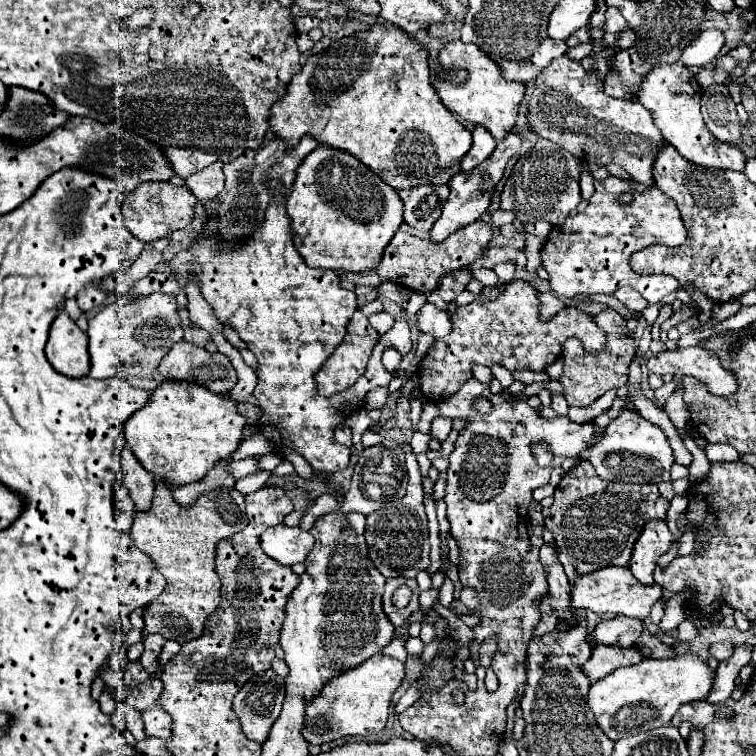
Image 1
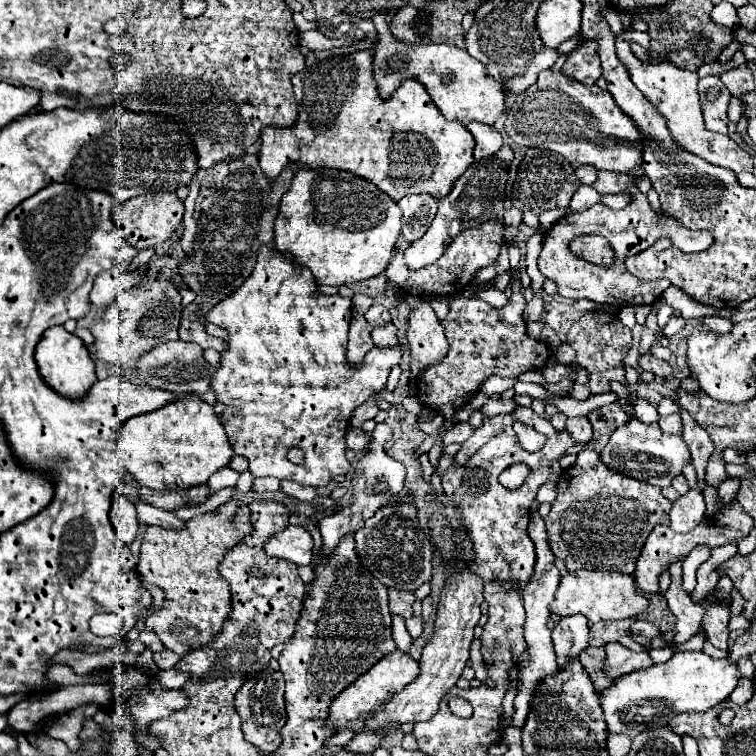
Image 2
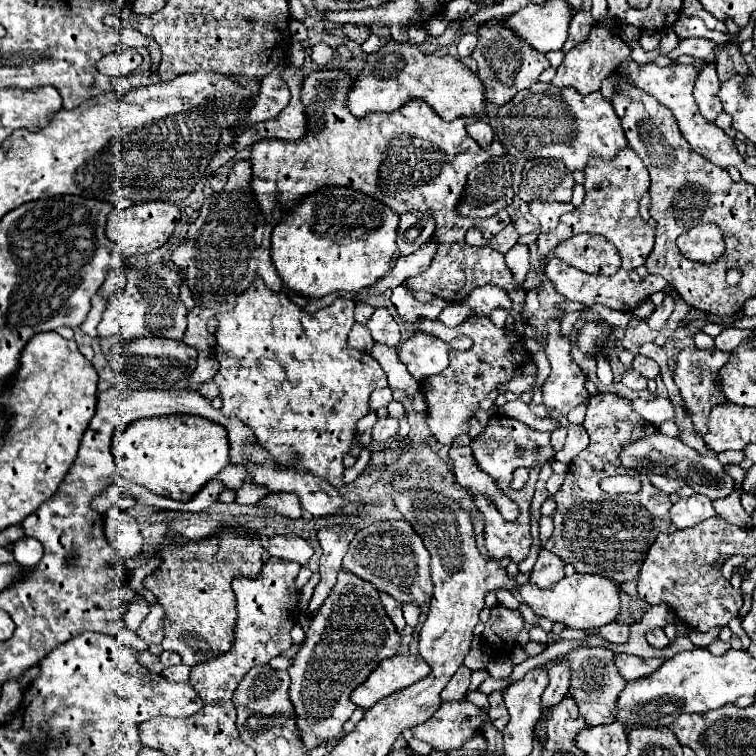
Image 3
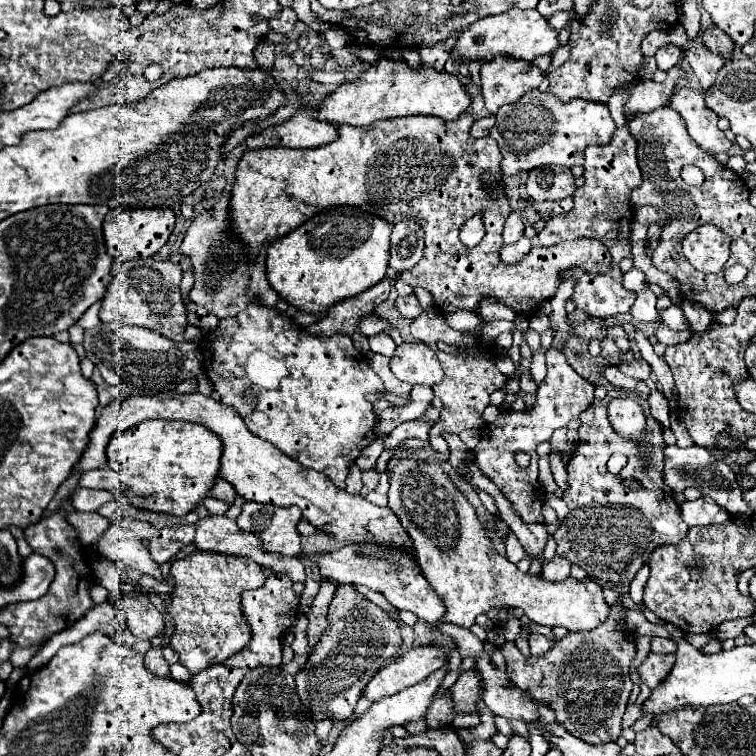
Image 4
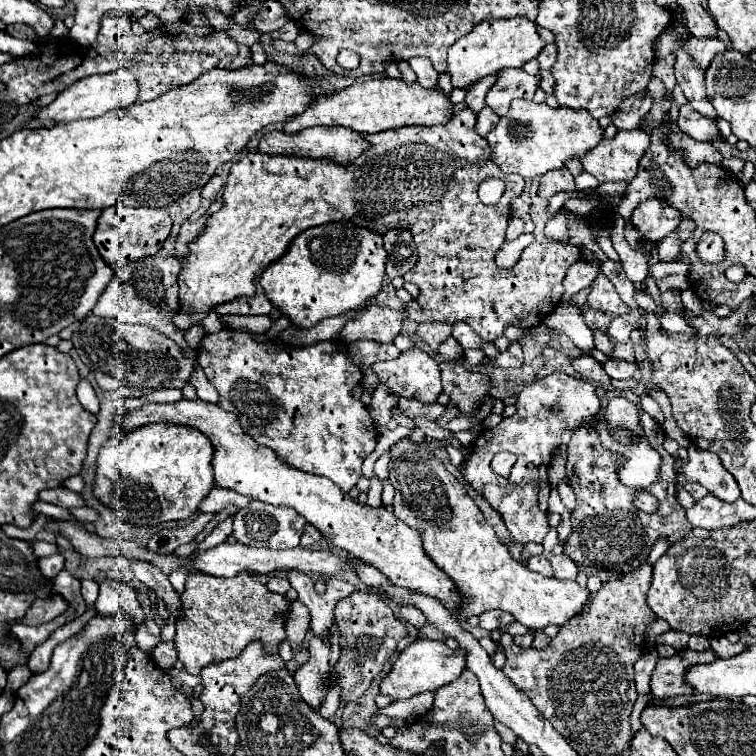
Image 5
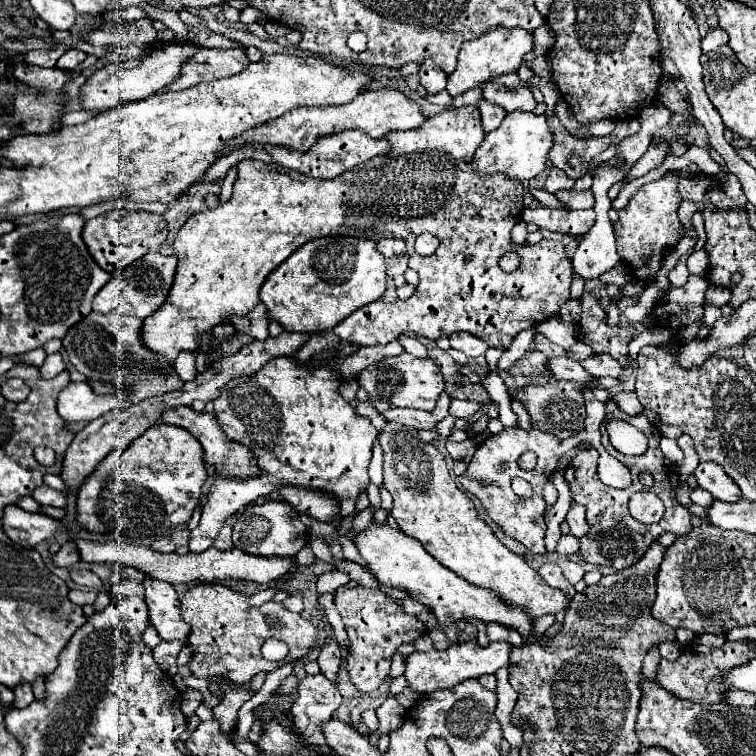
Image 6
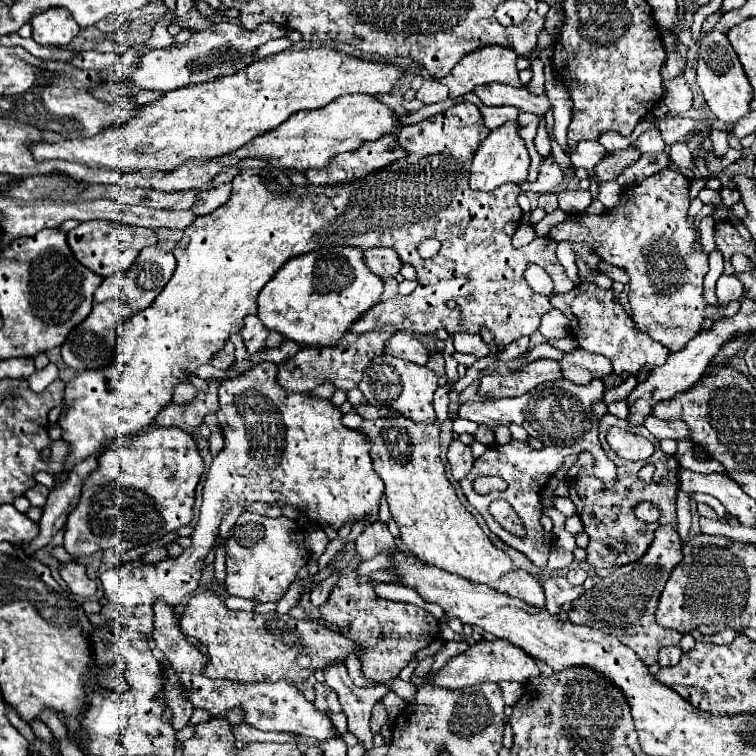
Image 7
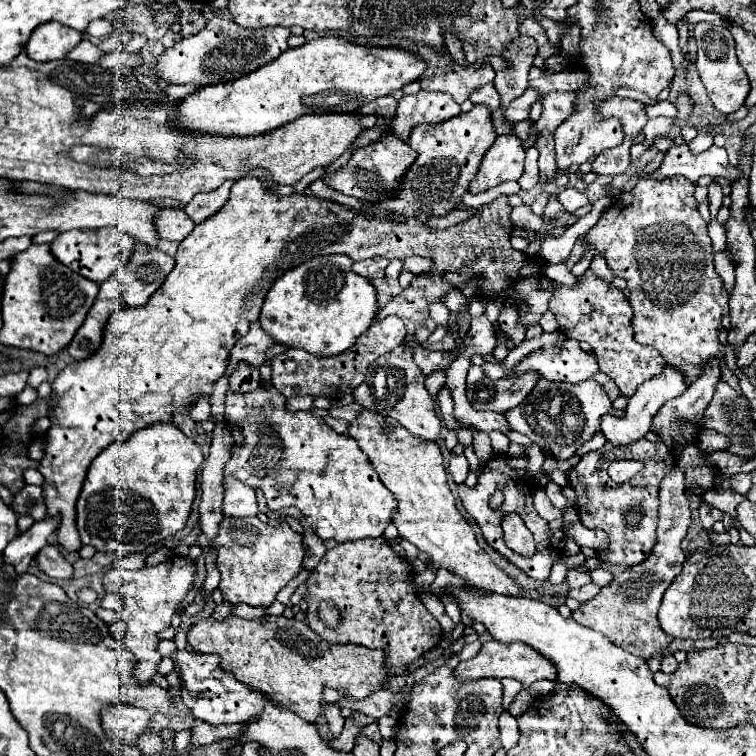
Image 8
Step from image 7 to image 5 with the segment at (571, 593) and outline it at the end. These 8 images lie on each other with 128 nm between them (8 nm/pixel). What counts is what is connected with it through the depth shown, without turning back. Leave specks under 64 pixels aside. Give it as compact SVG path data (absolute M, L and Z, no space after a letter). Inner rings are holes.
M532 556L528 560L528 568L538 572L538 574L542 574L542 576L548 576L548 578L552 576L552 566L550 566L550 562L544 556Z

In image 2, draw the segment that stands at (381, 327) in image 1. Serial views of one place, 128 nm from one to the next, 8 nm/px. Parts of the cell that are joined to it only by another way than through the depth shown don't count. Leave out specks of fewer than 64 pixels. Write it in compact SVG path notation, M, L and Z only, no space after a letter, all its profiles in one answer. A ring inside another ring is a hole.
M374 328L372 340L376 348L392 348L396 346L396 328Z

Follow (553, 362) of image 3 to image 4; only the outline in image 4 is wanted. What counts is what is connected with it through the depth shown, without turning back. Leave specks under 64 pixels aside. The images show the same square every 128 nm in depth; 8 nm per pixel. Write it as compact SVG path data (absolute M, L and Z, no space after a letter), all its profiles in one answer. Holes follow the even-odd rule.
M574 278L560 282L556 296L550 300L550 306L552 306L550 326L554 328L554 344L546 352L547 374L538 385L536 400L532 408L526 408L522 412L512 412L512 410L502 412L496 422L480 428L480 444L474 448L476 466L502 490L502 494L510 500L512 508L522 518L522 522L544 522L542 506L544 506L546 496L542 494L542 486L538 482L536 446L550 440L556 428L566 427L572 418L578 418L578 414L584 412L594 400L594 386L588 380L584 380L578 372L574 372L562 354L564 340L568 338L568 318L566 318L564 304L566 300L572 298L574 284L576 284ZM516 452L526 452L532 456L530 468L520 468L514 462Z

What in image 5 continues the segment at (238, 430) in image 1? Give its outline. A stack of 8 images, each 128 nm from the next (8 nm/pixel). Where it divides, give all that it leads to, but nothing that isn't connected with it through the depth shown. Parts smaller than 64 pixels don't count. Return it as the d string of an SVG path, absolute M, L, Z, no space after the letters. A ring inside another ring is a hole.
M146 424L128 432L128 436L114 436L102 446L92 494L112 512L122 512L124 522L136 526L186 520L214 486L210 460L212 444L204 440L202 432L180 424Z

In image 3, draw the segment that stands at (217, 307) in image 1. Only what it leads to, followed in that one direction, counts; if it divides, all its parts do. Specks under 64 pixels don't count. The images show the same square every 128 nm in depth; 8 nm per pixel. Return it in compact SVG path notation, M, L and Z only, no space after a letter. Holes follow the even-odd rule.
M256 280L238 300L236 300L236 308L226 312L226 314L220 314L216 316L218 318L218 330L216 330L216 346L214 346L214 358L220 362L220 368L214 376L214 382L218 384L220 388L220 398L222 398L222 412L226 416L234 414L238 416L240 420L244 420L244 424L248 424L254 432L256 432L256 438L260 440L260 444L264 444L264 448L268 448L268 452L272 452L272 456L276 456L276 460L280 460L280 464L284 466L292 466L292 468L300 468L302 472L312 472L324 480L328 480L332 486L344 486L342 482L342 472L344 472L344 464L342 464L342 458L350 452L350 448L356 444L356 422L360 418L364 418L368 412L370 412L370 394L376 390L376 388L386 388L388 382L386 382L386 374L384 370L380 368L380 364L370 356L370 354L364 354L364 352L358 352L354 348L348 346L348 332L354 324L354 304L352 300L336 300L332 306L326 306L314 314L308 314L304 312L300 306L296 306L294 302L290 302L286 298L286 294L276 294L272 290L268 290L264 286L262 280Z

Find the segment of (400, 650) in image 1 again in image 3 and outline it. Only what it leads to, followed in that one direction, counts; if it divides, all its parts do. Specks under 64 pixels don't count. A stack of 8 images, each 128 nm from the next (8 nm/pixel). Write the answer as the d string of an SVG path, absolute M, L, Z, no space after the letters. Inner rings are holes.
M379 592L379 596L384 610L386 610L386 614L390 616L390 620L392 620L394 626L396 626L396 630L400 632L400 630L404 628L404 624L406 624L406 622L404 622L402 604L384 592Z

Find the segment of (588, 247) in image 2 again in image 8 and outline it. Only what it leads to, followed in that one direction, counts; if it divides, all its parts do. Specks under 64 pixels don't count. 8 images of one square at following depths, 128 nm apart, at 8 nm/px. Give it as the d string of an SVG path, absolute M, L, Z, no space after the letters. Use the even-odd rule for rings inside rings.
M474 106L470 112L458 114L456 118L448 120L446 124L438 124L436 128L430 128L428 124L414 128L410 136L410 146L418 152L418 158L416 164L412 164L410 172L404 176L404 184L400 184L398 196L392 200L376 202L366 210L352 210L342 204L322 200L314 194L280 196L264 192L262 182L254 176L246 176L234 182L228 202L214 216L196 224L194 230L180 242L176 252L176 266L166 276L164 284L154 292L152 300L148 300L148 304L144 304L142 308L126 308L112 314L104 328L104 340L94 356L72 362L52 382L52 396L48 404L49 418L53 424L46 432L44 460L50 462L54 482L52 486L42 486L42 498L46 504L46 516L60 516L56 540L64 550L78 552L82 548L76 530L76 500L80 496L90 462L110 442L114 442L114 432L116 442L124 442L140 428L158 422L172 422L172 414L178 408L190 408L200 398L210 398L214 382L226 372L230 350L234 348L238 338L248 332L250 324L258 320L260 306L272 284L282 274L304 264L310 258L324 254L346 254L354 262L372 256L386 256L388 260L404 260L408 256L430 258L434 262L432 270L416 276L408 288L392 298L378 312L378 320L396 314L404 320L422 324L428 318L430 302L440 300L442 294L448 290L458 290L464 282L468 282L468 278L476 278L482 296L502 298L506 302L514 300L514 304L530 306L532 312L520 316L520 322L524 326L536 324L540 320L540 316L548 310L550 300L548 292L540 292L538 286L538 280L542 278L542 262L536 262L524 252L518 252L510 246L510 232L514 226L508 216L512 208L506 196L500 196L492 204L482 206L480 214L472 220L446 230L428 232L428 228L420 224L420 220L428 220L428 216L442 216L444 212L454 210L462 194L468 190L470 180L478 172L482 156L496 140L490 114L492 112L488 108ZM480 274L484 274L486 280L482 280Z

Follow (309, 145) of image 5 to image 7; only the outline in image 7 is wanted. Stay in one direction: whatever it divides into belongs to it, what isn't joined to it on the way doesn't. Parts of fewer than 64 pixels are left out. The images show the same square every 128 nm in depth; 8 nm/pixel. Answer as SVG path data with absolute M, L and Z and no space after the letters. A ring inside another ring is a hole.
M384 134L374 142L362 144L356 152L336 156L336 160L332 160L332 164L328 164L328 168L312 170L306 174L306 178L314 186L348 184L352 180L366 178L372 172L380 172L404 156L406 156L406 152L398 144L396 134Z

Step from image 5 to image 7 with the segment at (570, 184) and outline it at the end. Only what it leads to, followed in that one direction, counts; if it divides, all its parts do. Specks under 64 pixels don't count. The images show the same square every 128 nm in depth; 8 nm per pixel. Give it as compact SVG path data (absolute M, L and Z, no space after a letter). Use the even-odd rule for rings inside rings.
M550 154L550 156L546 156L546 158L544 158L538 178L536 178L534 182L524 180L524 182L522 182L522 184L518 184L518 186L520 186L520 190L522 190L522 192L528 192L528 190L530 190L530 192L544 194L544 192L556 192L556 190L558 190L558 186L562 184L562 180L564 180L564 174L562 174L560 166L556 164L556 160L554 160L554 158L552 158L552 154Z

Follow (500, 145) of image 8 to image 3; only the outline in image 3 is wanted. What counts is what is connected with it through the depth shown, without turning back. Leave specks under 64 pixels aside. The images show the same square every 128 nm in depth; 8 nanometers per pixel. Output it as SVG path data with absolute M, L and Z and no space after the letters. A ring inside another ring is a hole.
M536 82L526 90L520 90L508 104L500 106L494 126L496 140L506 148L506 154L516 160L532 158L556 158L566 164L568 170L586 168L592 156L614 156L620 148L628 146L620 120L608 100L600 92L592 96L580 96L578 92L552 88L550 84Z

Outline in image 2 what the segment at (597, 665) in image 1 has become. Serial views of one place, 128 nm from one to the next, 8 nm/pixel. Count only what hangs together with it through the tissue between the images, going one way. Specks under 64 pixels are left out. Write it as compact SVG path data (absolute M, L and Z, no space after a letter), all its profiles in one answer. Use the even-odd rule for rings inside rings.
M610 642L606 644L606 672L612 678L648 668L652 664L652 658L648 656L648 652L632 652L624 646L620 646L618 642Z

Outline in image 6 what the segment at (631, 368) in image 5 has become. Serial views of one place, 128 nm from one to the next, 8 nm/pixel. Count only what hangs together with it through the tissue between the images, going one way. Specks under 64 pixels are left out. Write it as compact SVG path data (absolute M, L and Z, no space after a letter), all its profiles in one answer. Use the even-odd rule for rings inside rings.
M596 354L592 358L586 358L586 360L580 360L582 368L590 374L590 376L612 376L612 378L618 378L622 374L622 366L616 364L616 360L612 360L612 356L604 356L604 354Z

